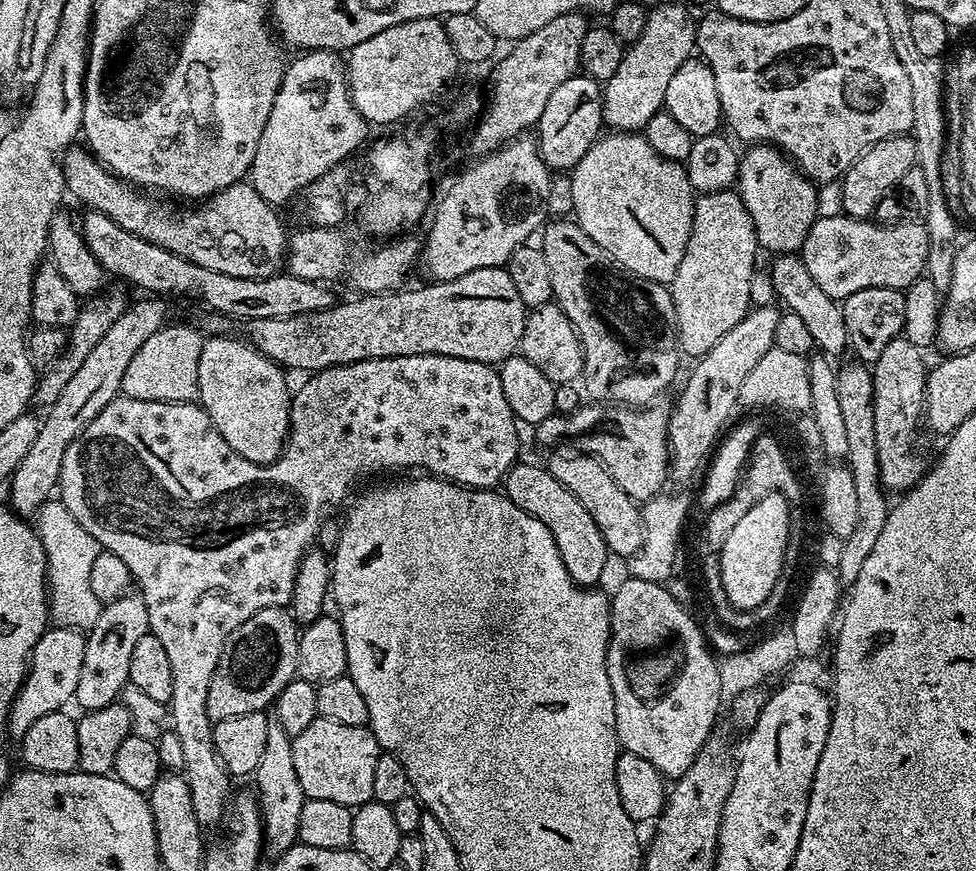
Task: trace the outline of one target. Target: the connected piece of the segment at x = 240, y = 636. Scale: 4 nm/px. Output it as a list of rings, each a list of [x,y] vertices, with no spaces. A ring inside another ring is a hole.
[[[287,607],[258,610],[258,614],[246,618],[246,622],[242,622],[242,626],[238,626],[238,630],[232,632],[230,651],[225,650],[218,658],[218,666],[210,678],[210,691],[206,693],[208,717],[215,722],[234,718],[238,714],[264,712],[269,706],[275,705],[278,694],[282,694],[282,690],[291,680],[297,679],[299,641],[298,622]]]

